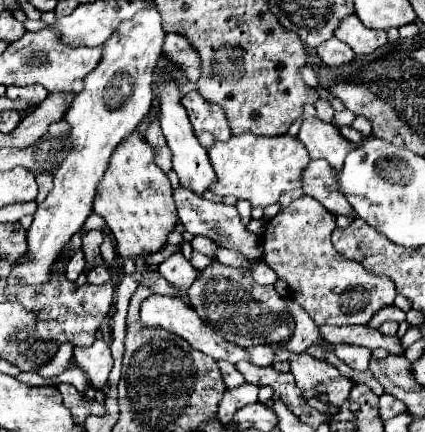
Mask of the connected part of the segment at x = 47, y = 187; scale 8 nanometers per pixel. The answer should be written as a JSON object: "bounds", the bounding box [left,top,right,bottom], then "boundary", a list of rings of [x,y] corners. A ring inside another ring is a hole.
{"bounds":[37,172,53,202],"boundary":[[[41,172],[41,174],[37,174],[37,184],[39,184],[39,196],[37,196],[37,202],[43,202],[43,198],[51,192],[53,176],[47,174],[47,172]]]}

